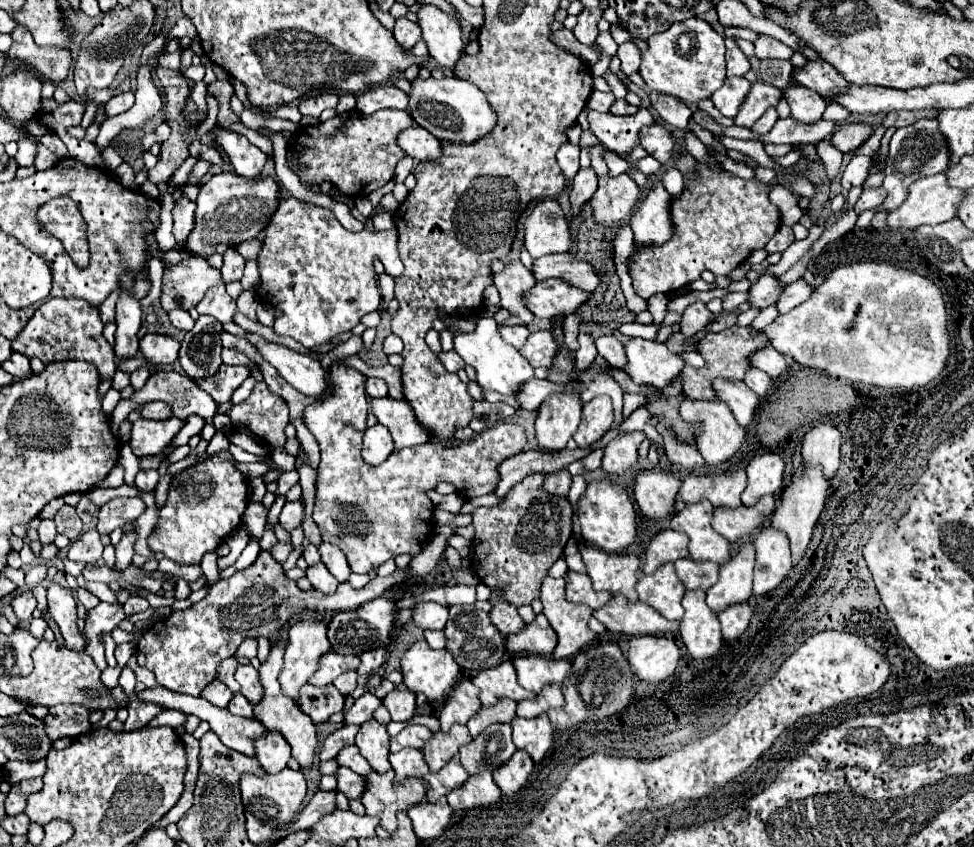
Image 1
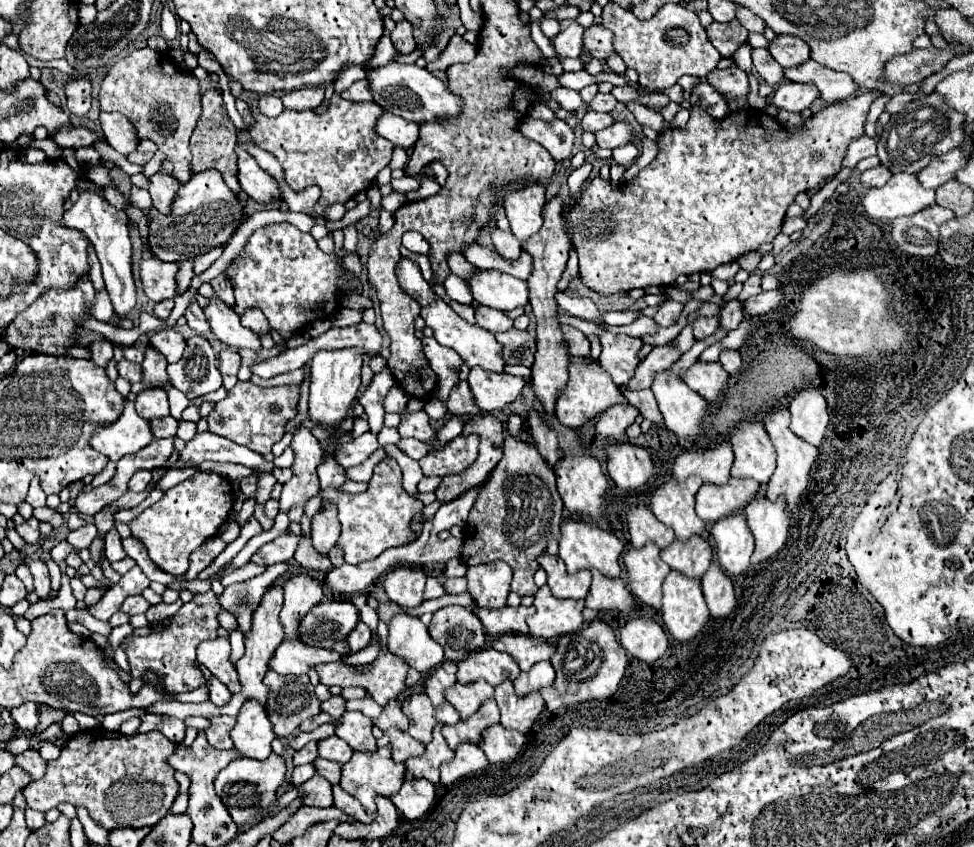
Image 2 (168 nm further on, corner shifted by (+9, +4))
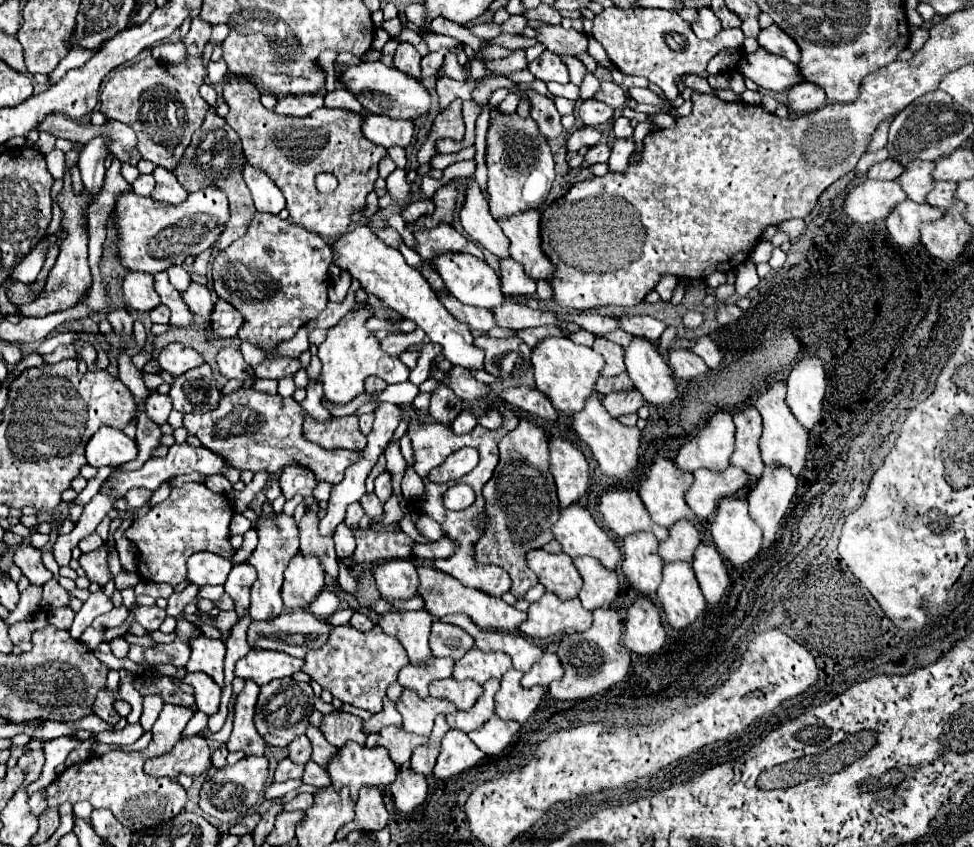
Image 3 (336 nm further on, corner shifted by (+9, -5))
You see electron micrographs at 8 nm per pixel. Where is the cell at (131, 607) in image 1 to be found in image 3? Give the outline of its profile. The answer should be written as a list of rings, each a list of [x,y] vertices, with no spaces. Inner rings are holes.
[[[132,605],[132,615],[136,617],[136,623],[140,623],[148,631],[156,631],[160,623],[166,619],[166,611],[160,607],[146,607],[146,605]]]

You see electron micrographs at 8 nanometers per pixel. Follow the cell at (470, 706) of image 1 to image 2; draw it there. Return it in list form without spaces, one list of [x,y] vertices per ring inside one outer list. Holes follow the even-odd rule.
[[[442,662],[434,670],[430,670],[430,674],[428,674],[426,682],[424,682],[424,692],[432,700],[434,706],[440,706],[446,700],[444,690],[448,686],[456,684],[456,670],[458,668],[456,668],[454,662]]]

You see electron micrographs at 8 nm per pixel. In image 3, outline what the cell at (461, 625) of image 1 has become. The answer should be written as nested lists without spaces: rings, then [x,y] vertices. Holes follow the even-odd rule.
[[[432,623],[430,633],[430,649],[434,657],[450,657],[450,659],[462,659],[470,649],[474,647],[474,639],[462,629],[452,623]]]

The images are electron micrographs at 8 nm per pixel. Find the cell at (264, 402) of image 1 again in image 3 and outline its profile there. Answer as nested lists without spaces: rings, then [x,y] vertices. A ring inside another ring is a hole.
[[[238,389],[222,397],[216,411],[206,411],[206,415],[184,415],[184,427],[188,433],[196,435],[204,447],[216,451],[240,471],[250,469],[276,473],[278,469],[296,461],[310,467],[318,481],[340,483],[340,479],[344,479],[344,471],[350,467],[350,463],[356,463],[362,453],[348,449],[324,451],[302,437],[302,423],[304,409],[298,401],[292,397],[258,393],[254,389]]]

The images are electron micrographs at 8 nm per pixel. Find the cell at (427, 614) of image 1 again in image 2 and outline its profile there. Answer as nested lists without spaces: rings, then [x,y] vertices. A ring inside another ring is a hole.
[[[394,566],[384,576],[384,590],[398,606],[420,606],[426,584],[426,574],[410,566]]]

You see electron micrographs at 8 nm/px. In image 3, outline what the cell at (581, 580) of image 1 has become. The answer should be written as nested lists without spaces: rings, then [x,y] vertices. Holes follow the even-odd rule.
[[[534,549],[528,553],[526,563],[538,575],[538,581],[546,587],[548,593],[556,593],[558,599],[578,597],[582,579],[568,555],[552,555],[544,549]]]

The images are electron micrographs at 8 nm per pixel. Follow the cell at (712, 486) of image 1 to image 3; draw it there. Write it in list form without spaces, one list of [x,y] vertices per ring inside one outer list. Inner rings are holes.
[[[728,411],[714,413],[706,427],[692,437],[676,455],[676,467],[680,471],[694,473],[696,469],[724,471],[730,465],[734,451],[734,423]]]

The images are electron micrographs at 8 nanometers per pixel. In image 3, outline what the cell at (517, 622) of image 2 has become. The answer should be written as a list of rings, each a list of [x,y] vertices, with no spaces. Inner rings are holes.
[[[418,567],[418,577],[420,577],[420,587],[418,587],[418,595],[424,599],[426,609],[430,615],[434,617],[444,617],[444,615],[456,615],[456,613],[464,613],[468,615],[480,629],[490,629],[490,631],[508,631],[514,633],[518,631],[520,623],[524,623],[524,619],[528,619],[526,613],[510,607],[508,603],[504,603],[502,599],[494,599],[478,589],[470,589],[464,587],[458,579],[454,579],[448,573],[438,571],[436,567]]]

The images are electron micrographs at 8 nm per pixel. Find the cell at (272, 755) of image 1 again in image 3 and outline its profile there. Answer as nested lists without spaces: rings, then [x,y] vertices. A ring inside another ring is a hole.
[[[246,679],[242,693],[234,705],[234,729],[226,743],[228,751],[242,751],[244,755],[264,755],[266,743],[254,727],[254,707],[258,697],[258,685]]]

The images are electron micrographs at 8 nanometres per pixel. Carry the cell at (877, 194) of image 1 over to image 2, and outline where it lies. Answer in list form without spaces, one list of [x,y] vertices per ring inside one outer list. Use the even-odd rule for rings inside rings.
[[[878,164],[876,168],[870,168],[870,170],[862,172],[862,178],[860,180],[862,180],[862,184],[866,188],[870,188],[870,186],[882,186],[884,182],[888,182],[890,176],[892,176],[892,172],[886,166]]]

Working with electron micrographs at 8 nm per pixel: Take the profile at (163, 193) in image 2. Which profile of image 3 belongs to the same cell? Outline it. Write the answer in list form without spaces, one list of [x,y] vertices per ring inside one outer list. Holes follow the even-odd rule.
[[[156,167],[154,169],[154,179],[156,179],[156,187],[150,195],[154,201],[180,203],[180,201],[186,199],[188,193],[182,189],[182,185],[178,183],[178,179],[174,177],[172,171],[164,171],[164,167]]]

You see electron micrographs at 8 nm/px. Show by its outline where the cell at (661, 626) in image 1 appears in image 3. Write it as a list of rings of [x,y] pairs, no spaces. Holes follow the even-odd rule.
[[[578,557],[574,559],[576,569],[584,579],[584,587],[580,591],[582,607],[594,611],[598,607],[610,607],[612,601],[618,597],[618,577],[614,571],[604,569],[592,557]]]

